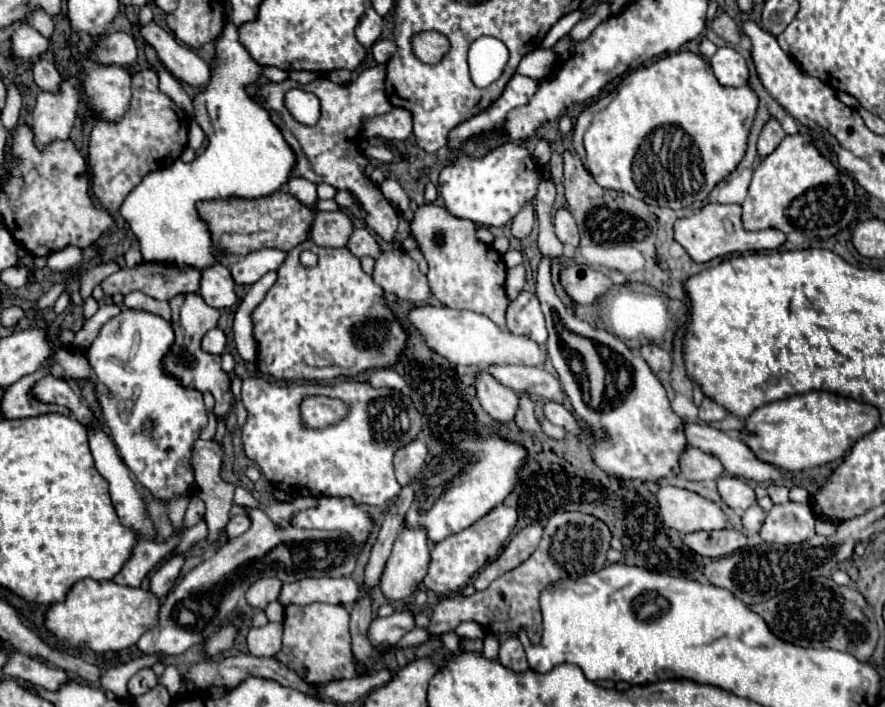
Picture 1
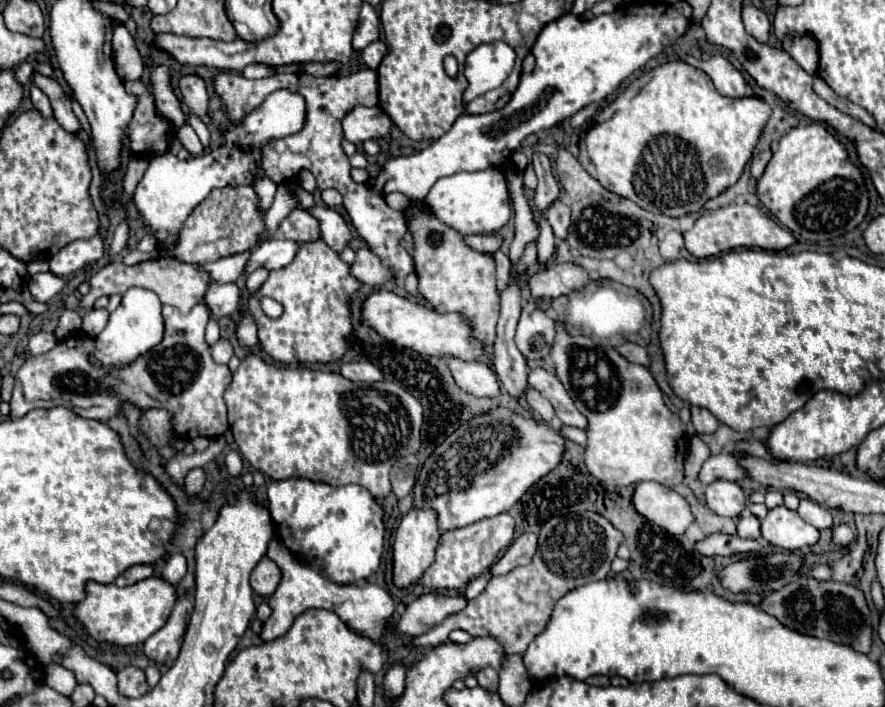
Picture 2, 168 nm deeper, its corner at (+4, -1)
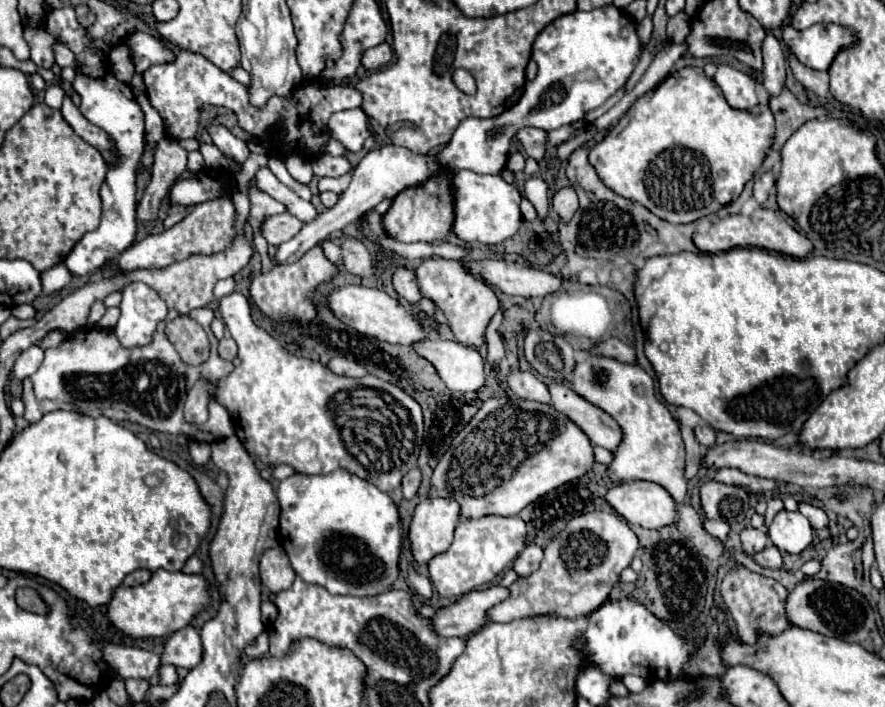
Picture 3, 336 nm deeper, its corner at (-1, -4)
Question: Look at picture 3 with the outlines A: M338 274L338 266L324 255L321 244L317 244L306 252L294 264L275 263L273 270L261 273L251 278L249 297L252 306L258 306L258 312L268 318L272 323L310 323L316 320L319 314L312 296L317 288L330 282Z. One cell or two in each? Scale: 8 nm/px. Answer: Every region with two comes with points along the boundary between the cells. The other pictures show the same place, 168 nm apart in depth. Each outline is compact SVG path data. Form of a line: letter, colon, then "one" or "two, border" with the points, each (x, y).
A: one

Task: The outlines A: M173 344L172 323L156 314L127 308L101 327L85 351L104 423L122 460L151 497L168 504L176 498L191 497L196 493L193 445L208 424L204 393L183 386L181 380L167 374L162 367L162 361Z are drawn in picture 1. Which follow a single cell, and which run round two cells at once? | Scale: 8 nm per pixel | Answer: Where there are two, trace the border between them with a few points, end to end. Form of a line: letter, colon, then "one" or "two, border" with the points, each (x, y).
A: one

